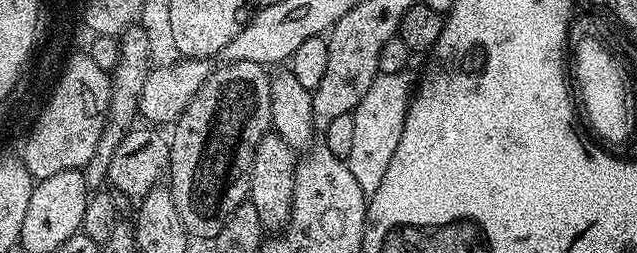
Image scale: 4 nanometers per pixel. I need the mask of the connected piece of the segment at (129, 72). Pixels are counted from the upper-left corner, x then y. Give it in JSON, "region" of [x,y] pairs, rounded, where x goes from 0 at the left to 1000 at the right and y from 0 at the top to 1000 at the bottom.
{"region":[[[212,95],[190,138],[185,174],[185,245],[179,257],[173,304],[173,427],[166,455],[166,490],[160,506],[157,557],[151,569],[151,597],[144,628],[130,660],[130,688],[137,739],[144,751],[159,747],[170,715],[170,660],[176,648],[176,617],[195,553],[195,538],[212,494],[210,451],[218,447],[217,399],[223,375],[223,352],[229,328],[229,304],[235,296],[239,241],[235,245],[235,150],[221,119],[221,99]]]}

